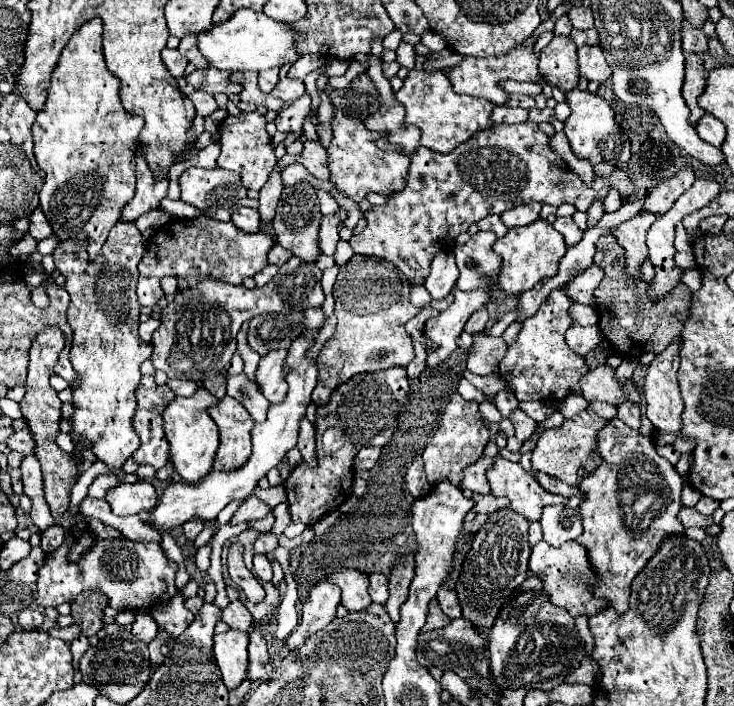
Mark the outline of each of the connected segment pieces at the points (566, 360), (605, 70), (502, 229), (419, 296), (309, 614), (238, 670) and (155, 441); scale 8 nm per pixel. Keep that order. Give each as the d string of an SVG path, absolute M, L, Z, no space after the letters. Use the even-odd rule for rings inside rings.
M564 287L554 289L534 319L530 317L530 321L522 323L516 343L506 349L498 371L502 379L514 387L518 401L562 401L566 395L574 393L580 377L588 371L584 359L572 353L564 341L566 331L574 323L570 317L570 307L572 299L566 295Z
M586 45L578 49L578 71L588 81L598 81L598 83L604 83L612 75L612 69L606 63L604 53L598 45L596 47Z
M490 215L490 217L484 217L482 221L478 221L478 227L482 229L482 231L494 231L498 237L504 237L506 233L508 233L508 227L502 223L502 219L500 219L500 215Z
M420 283L418 287L414 285L412 287L412 295L410 295L410 303L412 305L416 305L416 307L426 307L428 303L432 301L432 297L430 297L430 293L426 291L426 287Z
M322 581L312 587L308 599L302 605L302 619L296 631L286 639L286 645L292 653L296 653L310 635L324 629L334 617L340 605L338 587L330 581Z
M226 631L214 637L214 655L222 673L222 681L228 689L236 689L248 671L248 633Z
M144 375L136 389L136 413L132 417L132 427L140 437L140 447L134 453L134 461L148 463L160 469L168 463L168 441L162 433L162 413L176 395L168 385L156 385L154 377Z

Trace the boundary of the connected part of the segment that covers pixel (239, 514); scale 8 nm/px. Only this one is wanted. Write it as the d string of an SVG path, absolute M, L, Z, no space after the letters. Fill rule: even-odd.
M252 495L236 509L236 513L232 515L232 519L228 523L238 525L238 523L244 523L244 521L256 521L256 519L266 517L268 511L270 511L270 507L266 503L262 503L258 497Z

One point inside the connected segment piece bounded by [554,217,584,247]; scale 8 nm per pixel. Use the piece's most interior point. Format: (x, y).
(572, 233)

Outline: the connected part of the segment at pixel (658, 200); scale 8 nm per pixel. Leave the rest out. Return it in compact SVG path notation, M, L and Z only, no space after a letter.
M692 169L678 171L678 175L662 181L660 185L656 185L650 191L650 195L644 201L642 211L654 213L654 215L656 213L658 215L664 215L674 205L674 201L680 197L680 193L692 187L692 183L694 183L694 171Z

